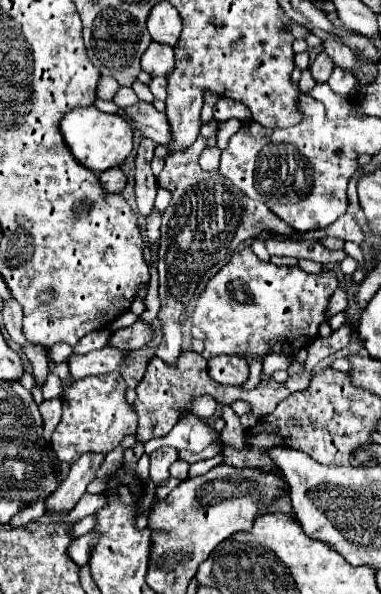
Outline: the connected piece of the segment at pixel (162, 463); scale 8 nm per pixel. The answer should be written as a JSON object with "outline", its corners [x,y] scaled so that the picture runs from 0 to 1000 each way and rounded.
{"outline":[[[449,756],[449,759],[402,759],[391,769],[396,769],[391,803],[402,806],[407,820],[417,820],[423,813],[433,813],[449,803],[444,800],[444,783],[470,773],[470,763],[465,763],[465,756]]]}

